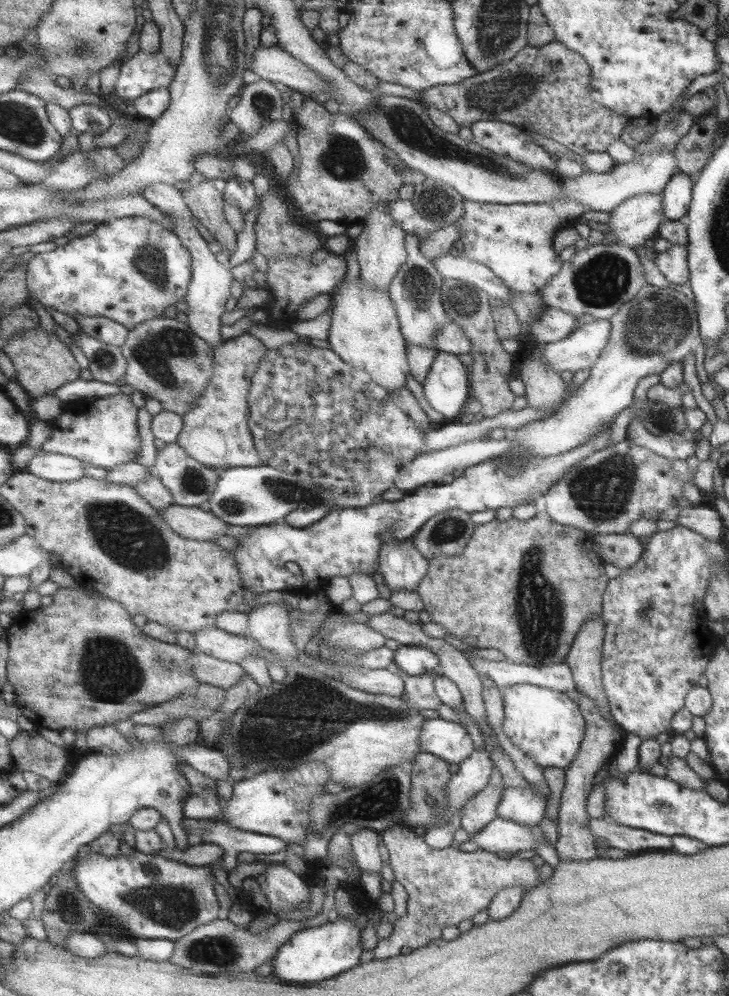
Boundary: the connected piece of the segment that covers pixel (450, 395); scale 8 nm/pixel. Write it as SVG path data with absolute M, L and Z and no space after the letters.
M437 351L433 362L426 374L424 384L421 384L423 389L423 398L427 404L444 416L457 420L461 415L461 409L466 401L470 398L470 386L468 381L469 370L467 366L463 365L457 355L453 353Z

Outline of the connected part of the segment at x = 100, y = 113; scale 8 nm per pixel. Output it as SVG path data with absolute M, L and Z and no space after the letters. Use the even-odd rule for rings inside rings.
M81 103L68 108L71 129L79 135L99 135L111 126L110 118L101 105Z

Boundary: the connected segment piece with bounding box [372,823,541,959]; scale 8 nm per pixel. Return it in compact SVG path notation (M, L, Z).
M401 823L382 830L380 838L387 849L394 880L406 890L407 900L405 915L392 924L389 936L377 941L372 950L374 959L397 956L403 946L416 949L439 938L444 926L456 926L471 919L476 912L485 910L493 896L504 888L521 887L529 891L541 882L531 859L515 855L499 858L496 853L481 849L472 852L450 846L431 849L423 841L421 832Z

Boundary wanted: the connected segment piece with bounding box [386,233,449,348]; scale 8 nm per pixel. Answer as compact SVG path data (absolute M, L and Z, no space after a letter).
M405 233L403 237L406 253L405 263L399 268L397 275L392 278L386 292L395 309L405 342L425 348L436 348L435 339L432 338L440 327L449 321L440 299L443 276L438 274L431 262L421 256L418 244L418 238L415 235Z

